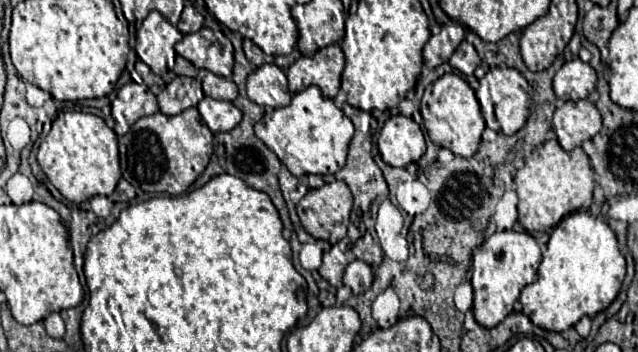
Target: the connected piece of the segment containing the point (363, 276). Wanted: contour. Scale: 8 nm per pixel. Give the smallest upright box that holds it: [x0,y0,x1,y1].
[344,260,374,294]

